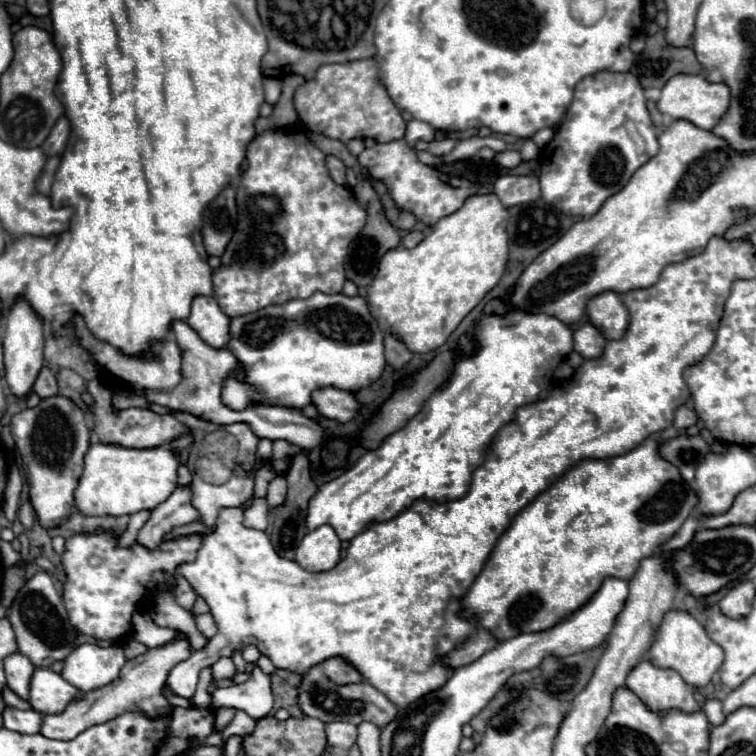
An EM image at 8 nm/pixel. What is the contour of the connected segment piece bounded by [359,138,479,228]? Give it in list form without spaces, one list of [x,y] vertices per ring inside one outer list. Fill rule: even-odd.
[[[405,138],[391,142],[377,142],[373,148],[365,148],[359,154],[359,164],[369,170],[371,178],[381,180],[389,188],[389,194],[399,210],[411,212],[427,228],[433,228],[437,220],[459,210],[461,204],[479,190],[479,186],[469,180],[453,180],[441,176],[441,172],[437,172],[435,168],[419,162],[417,152],[407,146]]]

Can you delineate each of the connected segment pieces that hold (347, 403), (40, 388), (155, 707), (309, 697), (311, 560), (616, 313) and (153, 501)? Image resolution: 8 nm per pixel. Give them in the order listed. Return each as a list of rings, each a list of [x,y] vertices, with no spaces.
[[[319,388],[311,394],[311,402],[321,416],[339,422],[353,420],[359,412],[359,402],[355,400],[355,396],[339,388]]]
[[[43,368],[33,384],[33,392],[39,396],[39,398],[49,398],[49,396],[55,396],[57,394],[57,380],[53,376],[53,372],[49,372],[47,368]]]
[[[175,638],[173,642],[151,648],[145,654],[127,660],[125,666],[121,668],[121,676],[113,684],[107,684],[105,688],[97,688],[93,692],[79,696],[77,700],[71,700],[69,706],[65,708],[65,712],[61,712],[61,714],[53,714],[53,716],[47,714],[43,718],[39,734],[43,734],[49,740],[73,740],[83,730],[97,726],[97,724],[103,724],[103,722],[109,722],[125,712],[141,712],[151,718],[169,714],[175,706],[161,694],[163,684],[165,684],[165,676],[169,674],[169,668],[173,668],[173,664],[187,660],[189,654],[191,654],[189,640]]]
[[[311,666],[303,676],[299,684],[299,700],[297,700],[299,710],[305,716],[317,718],[321,722],[351,722],[351,724],[361,724],[361,720],[369,720],[377,724],[379,728],[385,728],[389,720],[397,714],[397,706],[387,700],[385,694],[381,694],[377,688],[373,688],[369,682],[359,682],[359,684],[335,684],[331,682],[323,672],[321,666]]]
[[[321,526],[309,532],[301,540],[295,558],[295,562],[309,572],[331,570],[339,560],[341,560],[341,540],[329,526]]]
[[[603,292],[591,298],[587,304],[587,316],[607,340],[619,340],[629,324],[629,312],[615,292]]]
[[[103,442],[93,444],[85,454],[85,470],[77,486],[75,504],[85,516],[125,516],[125,514],[135,514],[139,510],[153,510],[157,504],[165,502],[175,490],[177,468],[179,468],[179,460],[175,452],[167,446],[137,450],[137,448],[125,448],[119,444],[103,444]]]

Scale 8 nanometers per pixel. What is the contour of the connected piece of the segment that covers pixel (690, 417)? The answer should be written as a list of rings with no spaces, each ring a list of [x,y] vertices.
[[[687,406],[677,408],[677,412],[675,412],[675,420],[673,420],[673,426],[675,426],[677,430],[685,430],[685,428],[693,426],[695,422],[697,422],[697,414],[695,414],[695,410],[689,410]]]

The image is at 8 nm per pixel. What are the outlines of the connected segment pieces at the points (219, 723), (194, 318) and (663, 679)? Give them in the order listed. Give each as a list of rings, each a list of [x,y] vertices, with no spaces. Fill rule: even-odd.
[[[231,708],[219,710],[219,714],[215,716],[215,722],[213,722],[213,732],[223,730],[223,728],[233,720],[233,716],[235,716],[235,710],[231,710]]]
[[[195,296],[187,324],[213,348],[223,348],[229,342],[229,318],[217,308],[211,296]]]
[[[649,662],[637,664],[637,668],[633,668],[627,676],[625,686],[633,690],[651,712],[663,712],[671,708],[681,712],[701,710],[693,698],[693,686],[687,684],[685,688],[685,682],[677,672],[657,668]]]

